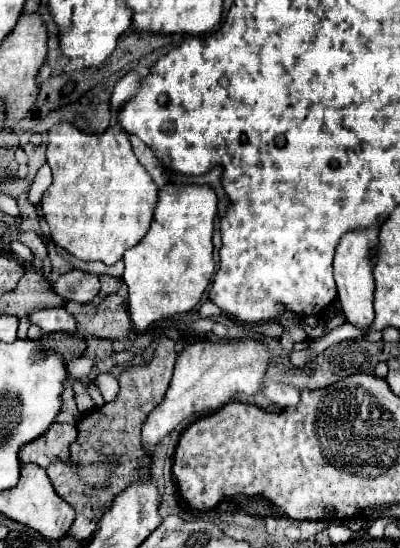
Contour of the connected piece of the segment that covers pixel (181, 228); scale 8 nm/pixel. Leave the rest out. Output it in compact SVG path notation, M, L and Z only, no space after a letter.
M167 183L159 189L157 199L149 233L123 255L125 273L121 279L129 289L129 315L137 335L161 319L197 307L215 273L211 241L217 213L215 191L209 185Z

